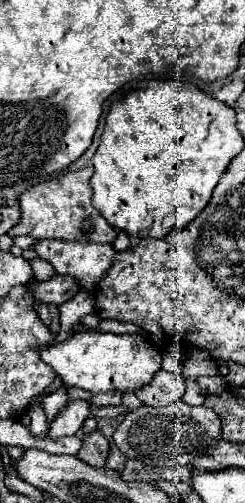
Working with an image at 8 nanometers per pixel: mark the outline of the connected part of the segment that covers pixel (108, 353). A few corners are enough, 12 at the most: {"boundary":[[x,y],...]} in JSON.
{"boundary":[[81,332],[41,350],[65,386],[147,386],[161,354],[139,334]]}

